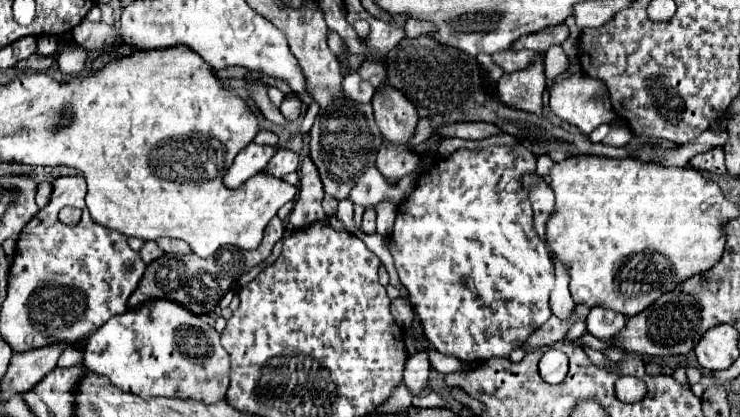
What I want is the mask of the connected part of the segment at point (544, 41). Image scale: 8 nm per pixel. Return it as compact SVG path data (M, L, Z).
M562 23L554 29L542 29L538 33L532 33L530 37L522 37L520 41L514 43L514 51L520 49L532 49L532 51L548 51L552 45L562 45L562 41L568 37L568 27Z

